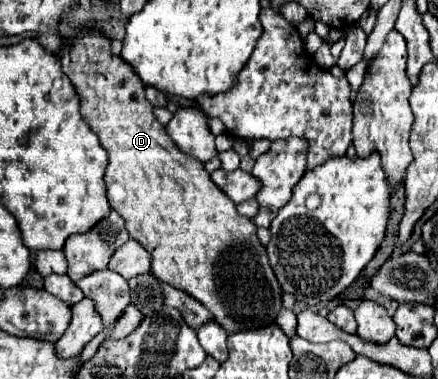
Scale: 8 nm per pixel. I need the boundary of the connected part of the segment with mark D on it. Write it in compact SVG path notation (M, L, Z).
M90 30L80 34L74 42L76 44L64 46L58 54L62 72L72 80L82 98L80 112L84 114L84 120L108 152L110 164L104 180L110 208L124 218L130 238L140 242L150 252L152 274L160 282L166 282L204 304L228 334L274 324L278 312L282 310L282 290L268 264L266 250L256 236L256 224L236 212L234 202L230 202L210 180L202 162L178 150L166 128L154 118L154 106L144 96L144 84L138 76L134 76L134 72L130 72L130 68L126 68L126 64L122 64L120 56L112 56L110 40L100 32Z

